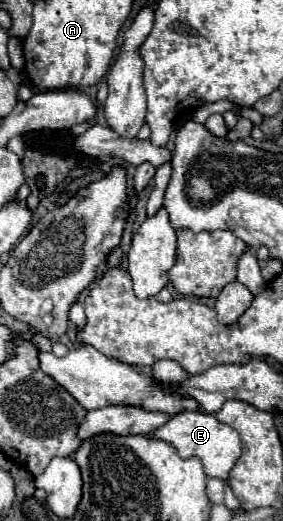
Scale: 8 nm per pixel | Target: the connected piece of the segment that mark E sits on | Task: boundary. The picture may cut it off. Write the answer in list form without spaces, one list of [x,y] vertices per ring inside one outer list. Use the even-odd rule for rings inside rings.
[[[181,412],[181,414],[175,414],[163,426],[153,430],[151,438],[163,440],[163,442],[175,446],[177,454],[181,458],[185,458],[185,460],[197,456],[203,462],[205,474],[213,476],[213,478],[219,478],[219,480],[227,478],[227,474],[233,468],[237,456],[241,456],[241,440],[239,440],[237,432],[233,432],[233,428],[229,428],[227,424],[217,422],[217,418],[213,414],[205,414],[205,412]]]

